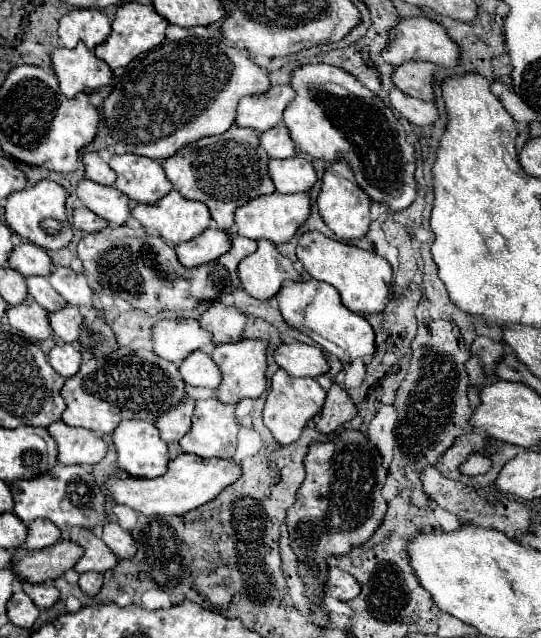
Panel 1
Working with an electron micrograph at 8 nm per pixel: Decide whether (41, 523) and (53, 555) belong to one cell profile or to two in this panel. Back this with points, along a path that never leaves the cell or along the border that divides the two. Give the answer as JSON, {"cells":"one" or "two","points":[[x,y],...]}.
{"cells":"two","points":[[24,546],[28,550],[43,550],[48,548],[48,546],[53,546],[65,536]]}

